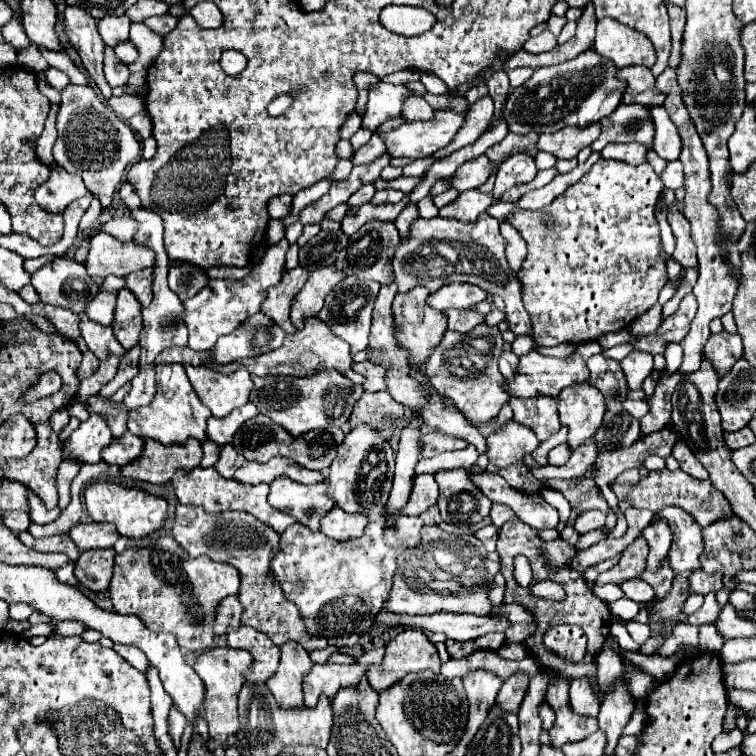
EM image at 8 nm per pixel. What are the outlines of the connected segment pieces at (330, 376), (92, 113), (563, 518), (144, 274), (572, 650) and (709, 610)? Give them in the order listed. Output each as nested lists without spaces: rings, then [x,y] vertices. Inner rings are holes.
[[[332,369],[318,371],[316,375],[304,379],[276,375],[276,377],[252,377],[252,381],[254,381],[254,389],[250,393],[250,401],[258,407],[262,415],[274,419],[292,437],[300,437],[310,429],[324,429],[330,425],[342,427],[344,423],[348,423],[354,403],[364,393],[362,385],[344,379],[340,371],[332,371]]]
[[[68,85],[62,91],[58,111],[58,139],[54,145],[54,161],[68,173],[78,173],[94,195],[114,195],[122,185],[124,171],[140,157],[140,141],[126,121],[122,121],[102,99],[94,87]]]
[[[542,489],[541,496],[546,502],[552,505],[559,514],[558,532],[561,532],[570,516],[571,506],[567,499],[560,492],[551,489]]]
[[[153,269],[136,271],[126,277],[126,287],[136,295],[142,307],[148,307],[153,299],[152,293]]]
[[[556,625],[544,633],[544,645],[560,657],[580,661],[586,653],[586,635],[576,625]]]
[[[716,593],[706,595],[706,601],[704,601],[702,609],[700,609],[700,611],[696,611],[694,615],[690,615],[690,617],[688,617],[688,623],[692,623],[692,625],[716,623],[716,621],[718,621],[718,617],[720,617],[720,611],[722,611],[722,607],[720,607],[720,605],[718,605],[718,601],[716,601]]]

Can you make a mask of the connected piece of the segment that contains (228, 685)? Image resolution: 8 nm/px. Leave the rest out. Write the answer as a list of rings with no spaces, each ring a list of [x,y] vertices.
[[[216,647],[204,651],[196,665],[194,671],[206,685],[206,701],[204,701],[204,719],[208,721],[210,727],[210,751],[216,747],[226,747],[226,739],[230,735],[236,735],[240,729],[238,723],[238,693],[244,685],[244,671],[252,667],[252,655],[248,651],[240,649],[230,649],[230,647]]]

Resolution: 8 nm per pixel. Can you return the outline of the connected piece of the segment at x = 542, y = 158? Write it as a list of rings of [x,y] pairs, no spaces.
[[[540,151],[540,153],[534,157],[534,161],[536,161],[536,167],[538,167],[540,171],[542,171],[542,169],[550,169],[550,167],[556,165],[556,157],[550,155],[550,153],[544,153],[544,151]]]

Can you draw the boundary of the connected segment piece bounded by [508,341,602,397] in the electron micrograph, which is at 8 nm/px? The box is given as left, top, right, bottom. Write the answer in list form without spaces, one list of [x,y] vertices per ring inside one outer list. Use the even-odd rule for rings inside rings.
[[[588,341],[588,343],[582,343],[576,347],[574,355],[566,357],[566,359],[556,359],[556,357],[546,357],[546,355],[540,355],[540,353],[528,353],[524,357],[520,357],[520,363],[518,363],[518,373],[516,377],[508,383],[508,389],[510,389],[510,395],[514,397],[540,397],[540,395],[546,395],[546,397],[558,397],[560,391],[572,383],[580,383],[580,381],[588,381],[588,367],[586,367],[586,361],[594,355],[594,353],[600,353],[600,345],[596,341]]]

